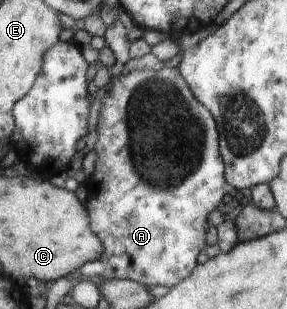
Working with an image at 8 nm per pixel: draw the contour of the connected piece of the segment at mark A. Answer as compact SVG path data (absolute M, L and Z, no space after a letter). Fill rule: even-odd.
M115 64L107 68L110 70L112 83L106 95L101 99L98 125L96 127L97 132L99 132L99 138L97 138L97 142L94 145L96 161L93 174L91 175L91 180L95 182L91 188L95 188L98 191L91 192L89 194L91 197L87 198L87 206L91 206L90 217L92 230L101 239L102 245L105 247L105 252L99 260L87 263L84 272L79 270L76 275L63 277L58 283L60 284L61 291L68 293L74 289L74 280L77 282L87 281L100 285L105 281L129 279L146 287L167 286L171 288L173 285L177 285L179 281L183 281L189 277L193 270L197 268L199 252L205 248L207 216L217 208L217 204L221 202L221 198L225 194L233 195L233 192L236 192L236 196L238 196L239 192L238 190L233 190L233 186L227 184L227 180L225 180L225 167L220 153L219 133L217 132L214 118L211 116L209 110L195 98L195 94L190 89L190 85L186 82L186 79L182 77L182 71L178 67L163 67L158 71L154 71L153 69L132 70L124 74L121 73L120 75Z

